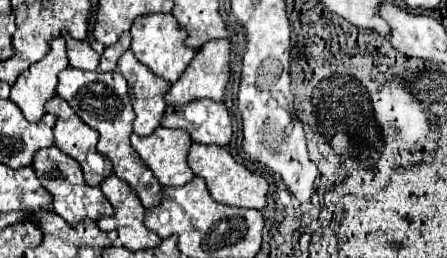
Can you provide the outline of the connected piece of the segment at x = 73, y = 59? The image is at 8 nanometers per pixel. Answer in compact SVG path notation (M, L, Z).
M70 33L62 35L68 43L68 59L70 59L70 67L74 69L82 69L82 71L96 71L98 69L98 61L100 57L92 51L92 47L86 41L78 41L74 39Z

